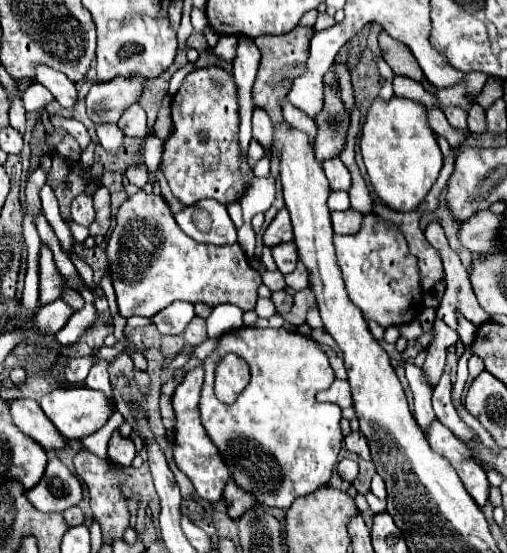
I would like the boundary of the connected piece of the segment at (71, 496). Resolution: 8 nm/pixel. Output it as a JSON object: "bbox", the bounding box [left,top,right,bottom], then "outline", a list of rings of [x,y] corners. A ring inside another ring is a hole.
{"bbox":[27,456,83,512],"outline":[[[51,456],[41,482],[27,492],[27,498],[41,512],[63,512],[77,506],[83,494],[77,476],[71,474],[57,456]]]}

